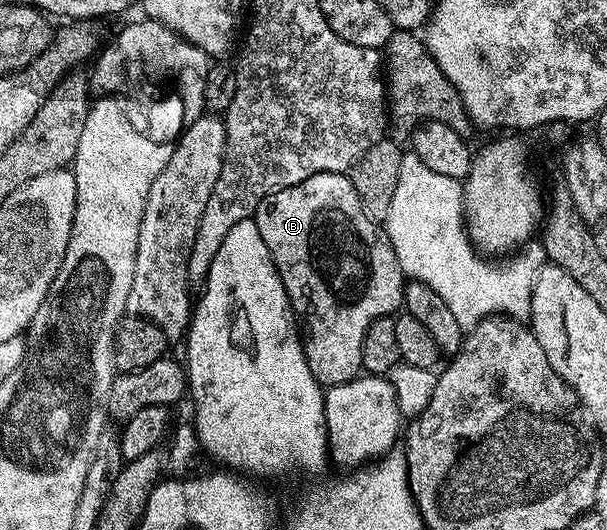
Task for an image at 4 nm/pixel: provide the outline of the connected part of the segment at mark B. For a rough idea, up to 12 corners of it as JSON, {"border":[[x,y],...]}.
{"border":[[347,173],[253,220],[324,387],[360,376],[405,274]]}

